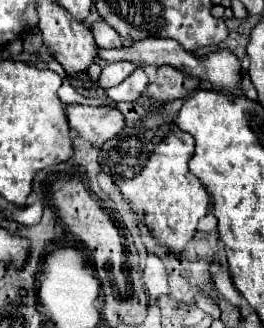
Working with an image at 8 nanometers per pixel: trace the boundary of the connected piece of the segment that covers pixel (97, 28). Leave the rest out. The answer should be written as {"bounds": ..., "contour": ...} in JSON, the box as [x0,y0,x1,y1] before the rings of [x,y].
{"bounds":[90,18,122,48],"contour":[[[102,18],[98,22],[92,22],[90,32],[92,32],[94,42],[96,42],[98,48],[120,48],[122,46],[120,34],[114,28],[110,28],[106,24],[106,20],[102,20]]]}

